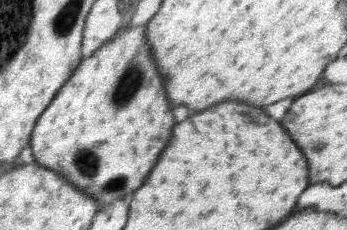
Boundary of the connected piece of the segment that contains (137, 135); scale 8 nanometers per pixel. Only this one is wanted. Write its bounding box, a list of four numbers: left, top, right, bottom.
[28,22,175,208]

